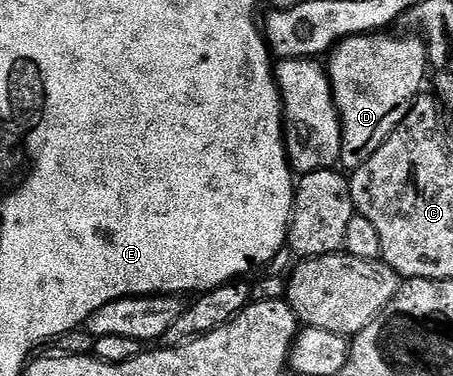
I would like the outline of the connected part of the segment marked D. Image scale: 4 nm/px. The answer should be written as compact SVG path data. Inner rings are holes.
M370 34L364 36L351 36L340 40L329 53L325 67L327 76L331 79L331 89L335 95L335 105L339 111L341 122L341 154L339 155L342 167L354 170L369 162L373 154L393 134L393 130L409 114L413 102L424 91L423 79L429 73L427 59L427 46L415 34L399 34L403 36L385 36L389 34Z

